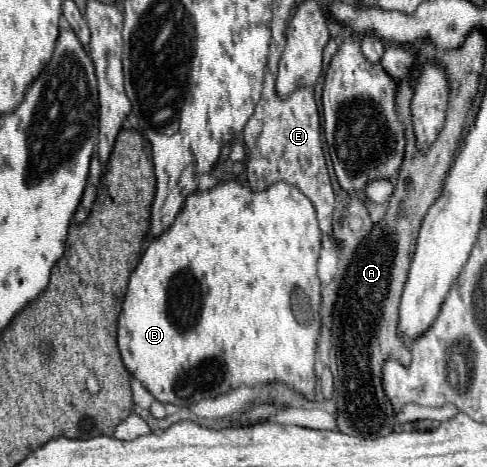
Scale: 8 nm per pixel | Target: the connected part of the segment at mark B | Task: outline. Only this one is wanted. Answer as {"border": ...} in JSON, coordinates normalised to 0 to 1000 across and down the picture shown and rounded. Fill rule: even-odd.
{"border":[[[472,388],[472,392],[448,392],[431,409],[386,418],[378,448],[361,465],[357,482],[304,525],[283,572],[267,589],[263,623],[259,623],[259,636],[251,649],[251,666],[242,675],[242,743],[246,743],[259,790],[267,794],[267,803],[275,812],[283,812],[292,824],[300,824],[300,833],[308,833],[308,842],[320,850],[320,859],[353,863],[366,872],[390,872],[415,854],[460,846],[476,829],[489,829],[489,824],[554,820],[567,812],[595,824],[624,850],[641,854],[645,829],[649,829],[645,756],[649,756],[649,717],[657,709],[657,692],[649,687],[649,679],[637,675],[637,645],[641,645],[641,657],[657,657],[657,597],[649,589],[653,542],[657,542],[657,490],[653,490],[645,443],[624,413],[616,413],[608,400],[600,400],[591,392],[563,392],[542,409],[517,413],[513,400],[485,396],[480,388]],[[608,619],[620,619],[632,632],[624,645],[632,653],[620,662],[624,670],[600,666],[600,632]]]}

